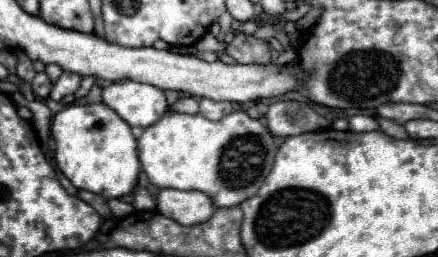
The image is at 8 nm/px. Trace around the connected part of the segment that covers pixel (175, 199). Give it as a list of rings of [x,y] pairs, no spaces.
[[[161,189],[157,197],[157,211],[181,225],[199,225],[213,215],[215,205],[211,197],[201,191]]]

